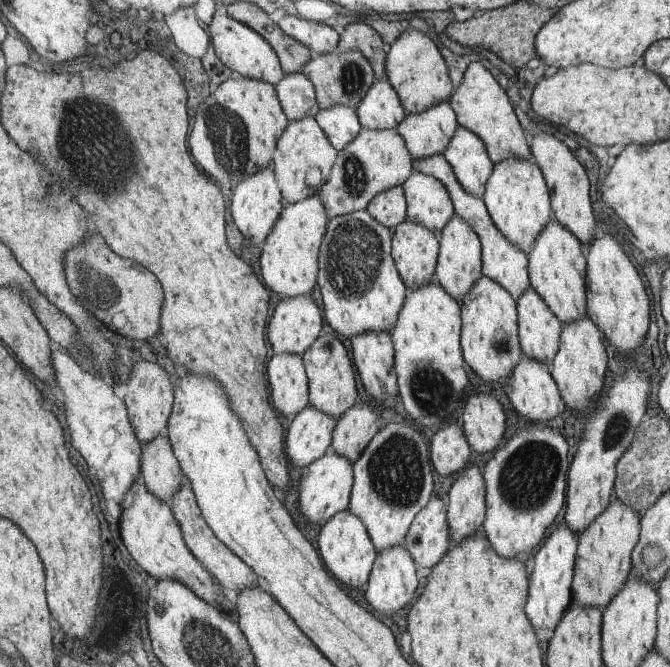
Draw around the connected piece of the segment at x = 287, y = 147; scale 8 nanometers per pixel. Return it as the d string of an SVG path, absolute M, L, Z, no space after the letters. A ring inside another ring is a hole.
M315 117L290 121L269 166L274 171L283 206L289 207L305 198L318 194L324 186L325 180L331 176L331 170L337 156L338 151L331 145L330 139L324 134L323 127L319 125L319 122L316 122ZM308 170L316 170L316 174L314 174L316 182L312 182L312 187L306 186Z

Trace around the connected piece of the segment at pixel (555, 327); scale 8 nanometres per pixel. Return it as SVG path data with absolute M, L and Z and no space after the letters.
M531 286L516 301L523 354L550 367L559 352L564 324Z

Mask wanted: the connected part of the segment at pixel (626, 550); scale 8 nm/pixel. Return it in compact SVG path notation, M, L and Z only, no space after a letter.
M616 499L578 538L575 556L573 605L585 609L606 609L625 588L628 574L632 572L630 554L637 548L640 538L638 513Z

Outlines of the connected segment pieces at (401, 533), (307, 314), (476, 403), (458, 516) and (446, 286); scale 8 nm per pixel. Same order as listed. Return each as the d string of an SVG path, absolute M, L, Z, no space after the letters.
M398 422L383 426L359 460L353 462L354 488L349 509L365 524L379 551L404 544L416 516L428 506L432 496L431 454L416 429L412 424Z
M310 295L275 300L271 322L268 325L268 340L272 343L274 355L289 354L302 356L320 338L324 326L322 314Z
M482 393L469 397L461 417L463 433L474 453L490 452L502 442L506 416L494 398Z
M468 467L453 483L448 495L448 522L451 535L459 543L476 535L484 522L487 502L484 502L484 479L478 467Z
M454 214L441 232L439 268L434 272L434 280L453 299L462 302L463 298L471 292L479 278L483 276L482 270L482 243L479 235L475 233L475 230L472 230L467 221Z

